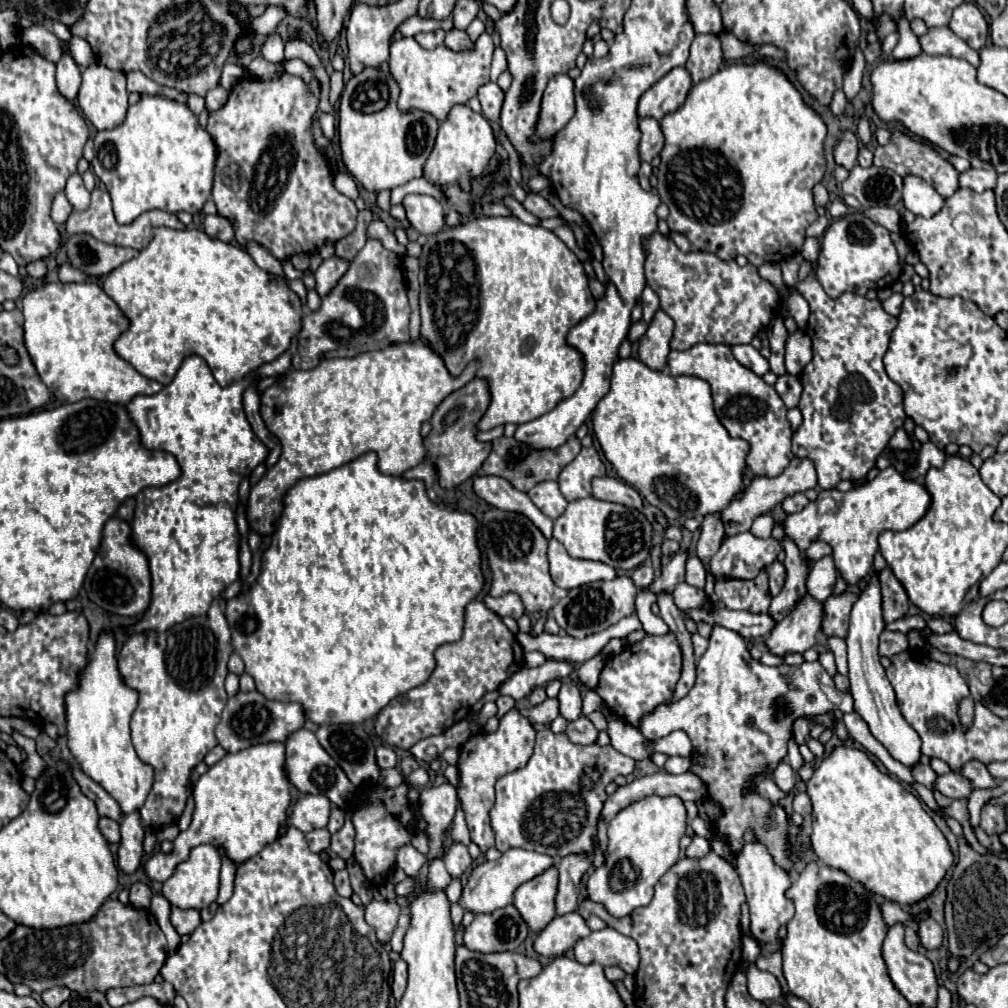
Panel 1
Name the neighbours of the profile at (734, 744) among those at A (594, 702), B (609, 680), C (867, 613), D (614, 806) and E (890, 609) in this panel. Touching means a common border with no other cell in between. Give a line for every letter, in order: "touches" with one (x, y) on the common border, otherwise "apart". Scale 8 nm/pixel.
A: apart
B: touches (651, 712)
C: touches (852, 700)
D: touches (702, 780)
E: apart

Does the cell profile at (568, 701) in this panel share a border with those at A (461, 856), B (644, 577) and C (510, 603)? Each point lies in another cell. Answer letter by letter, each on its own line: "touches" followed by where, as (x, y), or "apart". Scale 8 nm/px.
A: apart
B: apart
C: apart

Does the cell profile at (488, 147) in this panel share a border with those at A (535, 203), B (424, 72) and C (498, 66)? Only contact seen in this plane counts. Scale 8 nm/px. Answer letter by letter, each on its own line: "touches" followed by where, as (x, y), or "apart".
A: apart
B: touches (449, 111)
C: apart

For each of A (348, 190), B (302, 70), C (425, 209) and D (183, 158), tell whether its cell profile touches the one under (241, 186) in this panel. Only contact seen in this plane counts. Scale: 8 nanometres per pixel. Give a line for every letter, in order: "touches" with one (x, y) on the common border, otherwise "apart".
A: touches (339, 191)
B: touches (300, 77)
C: apart
D: touches (215, 160)

